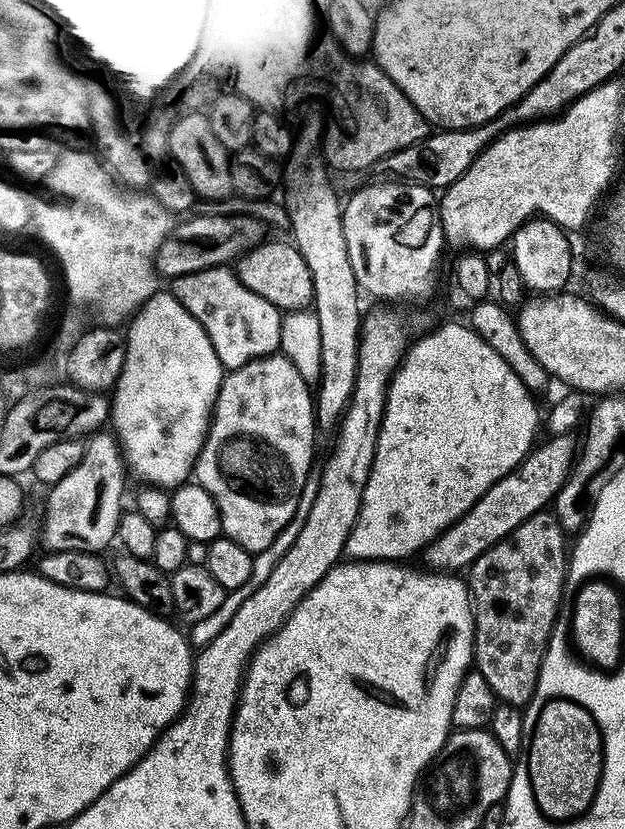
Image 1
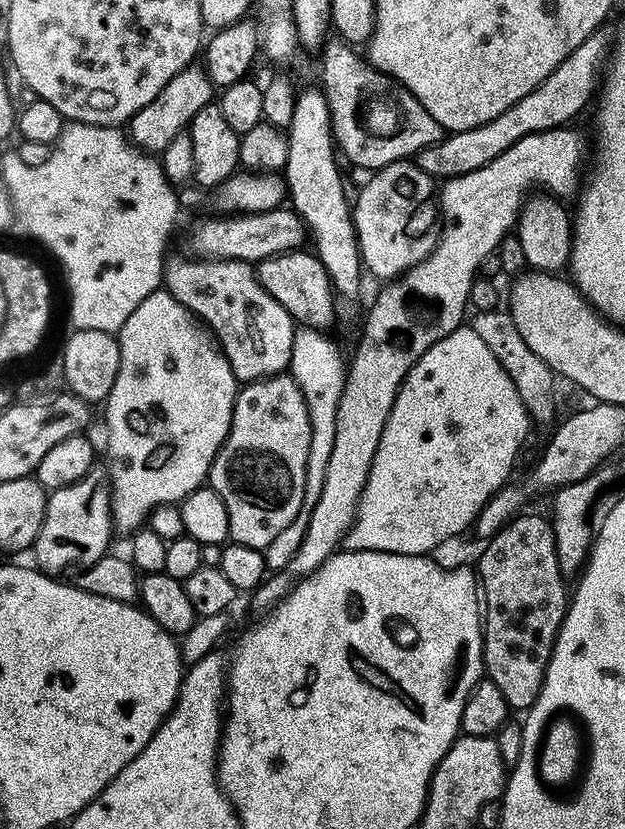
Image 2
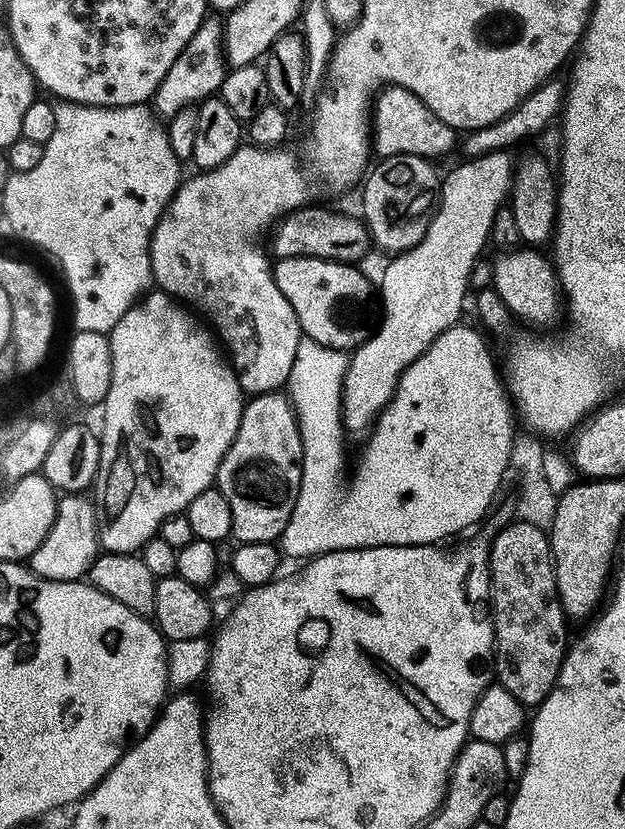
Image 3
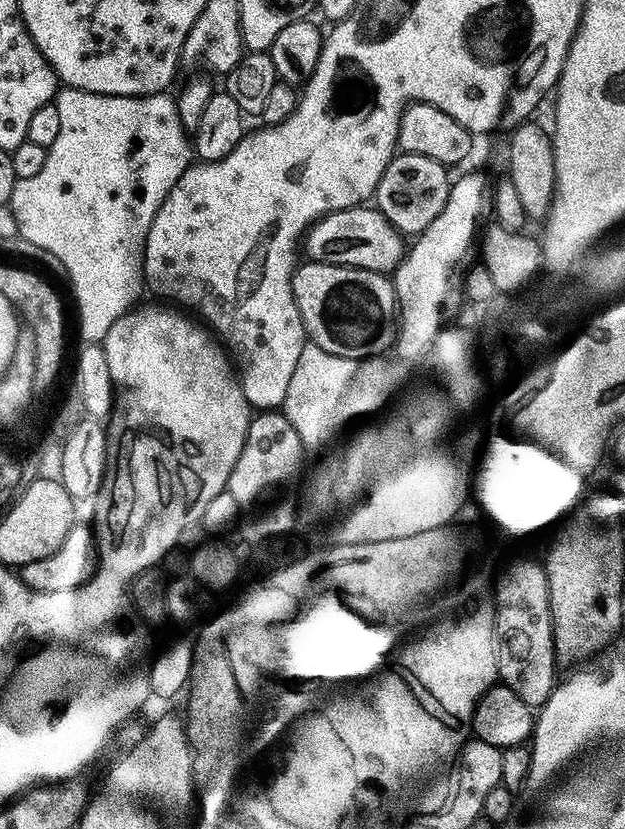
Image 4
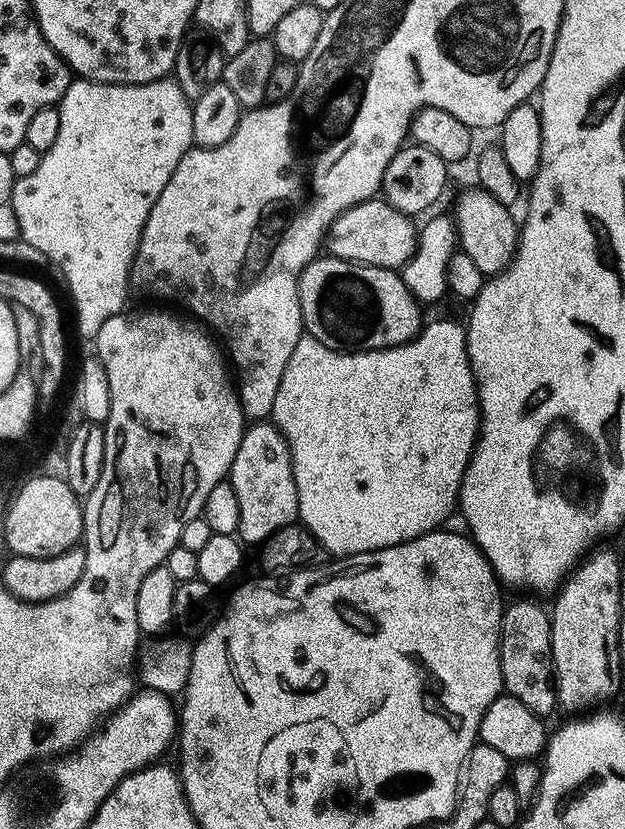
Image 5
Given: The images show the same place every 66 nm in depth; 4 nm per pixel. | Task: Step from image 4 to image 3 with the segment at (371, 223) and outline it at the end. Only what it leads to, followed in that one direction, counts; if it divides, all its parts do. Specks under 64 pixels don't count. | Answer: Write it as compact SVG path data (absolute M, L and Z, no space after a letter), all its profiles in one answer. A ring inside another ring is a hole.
M305 206L296 208L286 216L280 217L271 229L273 257L285 260L299 256L313 256L323 260L339 260L341 262L360 262L370 249L368 226L363 219L347 216L344 212L331 212L328 208L312 208Z

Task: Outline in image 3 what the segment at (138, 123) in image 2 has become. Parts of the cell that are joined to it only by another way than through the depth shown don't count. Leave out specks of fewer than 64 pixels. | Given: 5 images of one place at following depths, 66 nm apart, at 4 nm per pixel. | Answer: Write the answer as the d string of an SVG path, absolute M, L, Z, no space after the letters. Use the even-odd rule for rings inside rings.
M205 18L194 30L194 38L186 42L182 54L174 58L174 66L166 70L166 78L158 86L154 97L154 108L161 117L171 118L183 108L199 105L201 102L215 97L226 75L226 57L224 55L224 25L220 20Z

